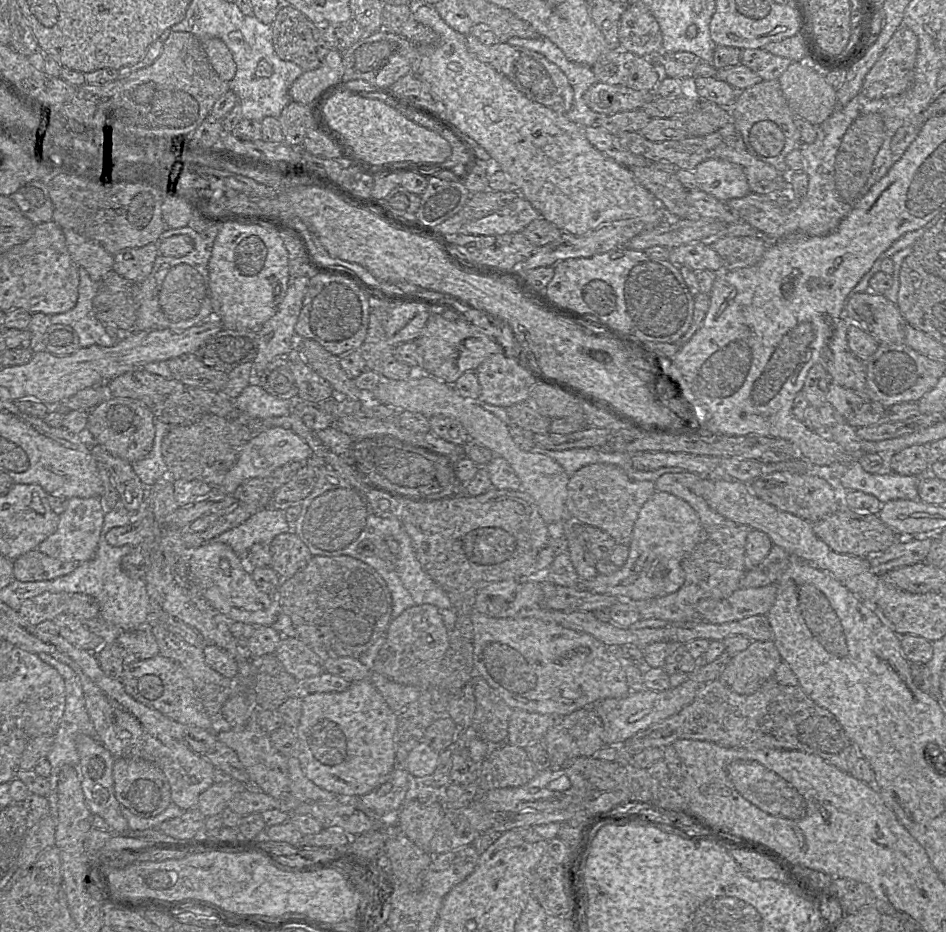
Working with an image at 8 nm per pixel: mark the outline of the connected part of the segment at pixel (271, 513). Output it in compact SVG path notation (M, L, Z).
M265 507L239 526L225 531L209 543L224 543L246 563L251 547L257 542L270 544L278 534L292 532L285 510Z

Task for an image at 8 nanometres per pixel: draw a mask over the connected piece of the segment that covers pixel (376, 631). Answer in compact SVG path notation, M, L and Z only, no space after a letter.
M318 555L312 556L311 560L302 570L298 571L291 578L282 579L279 588L274 595L280 612L284 613L291 619L297 637L308 647L310 647L323 661L338 657L359 658L359 656L361 656L368 648L370 648L379 637L385 634L391 622L392 596L384 579L370 565L364 563L359 559L346 555L332 557Z

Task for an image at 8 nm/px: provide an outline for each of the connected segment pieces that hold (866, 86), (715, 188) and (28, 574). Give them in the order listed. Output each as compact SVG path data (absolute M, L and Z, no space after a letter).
M901 25L865 76L861 93L870 99L883 99L905 92L913 81L917 52L917 36Z
M708 159L693 170L698 189L726 203L742 198L749 192L749 185L742 168L725 160Z
M34 549L13 561L13 576L19 581L53 580L71 573L80 564L64 562Z

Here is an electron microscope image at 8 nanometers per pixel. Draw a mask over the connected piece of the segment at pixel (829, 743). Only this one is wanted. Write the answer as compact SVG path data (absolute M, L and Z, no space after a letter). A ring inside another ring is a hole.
M784 661L771 678L749 695L733 692L719 679L703 684L693 701L678 714L638 732L621 745L630 755L635 755L649 748L665 748L681 739L708 741L734 749L806 752L850 773L848 753L852 742L836 718L804 693Z

